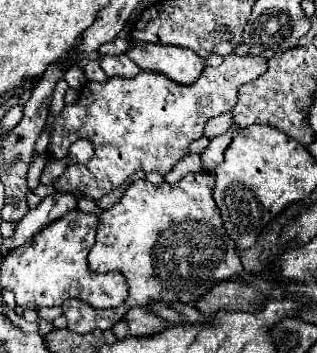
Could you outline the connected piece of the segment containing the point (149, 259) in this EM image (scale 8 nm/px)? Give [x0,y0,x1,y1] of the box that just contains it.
[63,171,243,331]

